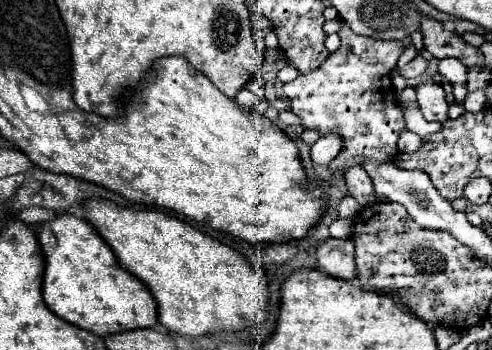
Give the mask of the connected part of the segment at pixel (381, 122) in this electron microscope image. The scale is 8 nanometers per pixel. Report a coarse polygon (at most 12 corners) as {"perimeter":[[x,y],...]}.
{"perimeter":[[355,35],[283,85],[305,129],[335,131],[331,171],[389,161],[405,127],[403,43]]}

